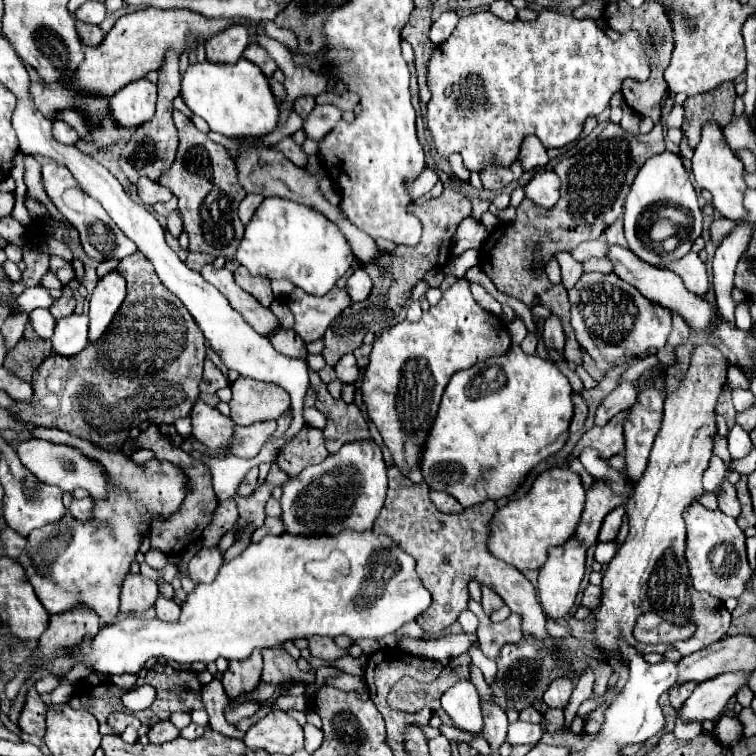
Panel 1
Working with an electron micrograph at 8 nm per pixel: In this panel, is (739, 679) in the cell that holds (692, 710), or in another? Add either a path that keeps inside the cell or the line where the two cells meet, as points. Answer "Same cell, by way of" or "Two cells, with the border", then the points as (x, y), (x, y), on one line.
Same cell, by way of (716, 694)

